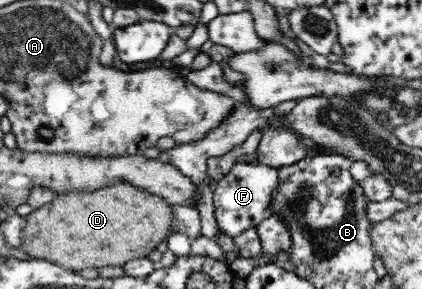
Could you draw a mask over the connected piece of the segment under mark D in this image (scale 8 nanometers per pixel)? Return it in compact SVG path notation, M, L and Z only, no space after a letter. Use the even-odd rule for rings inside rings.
M117 181L111 187L93 191L93 193L73 193L73 195L57 195L57 199L41 205L24 217L21 226L21 241L19 250L30 258L55 261L71 271L83 271L87 268L102 268L106 266L124 267L133 259L146 258L147 255L163 241L163 237L171 229L173 210L161 197L147 191L140 191L133 185Z

